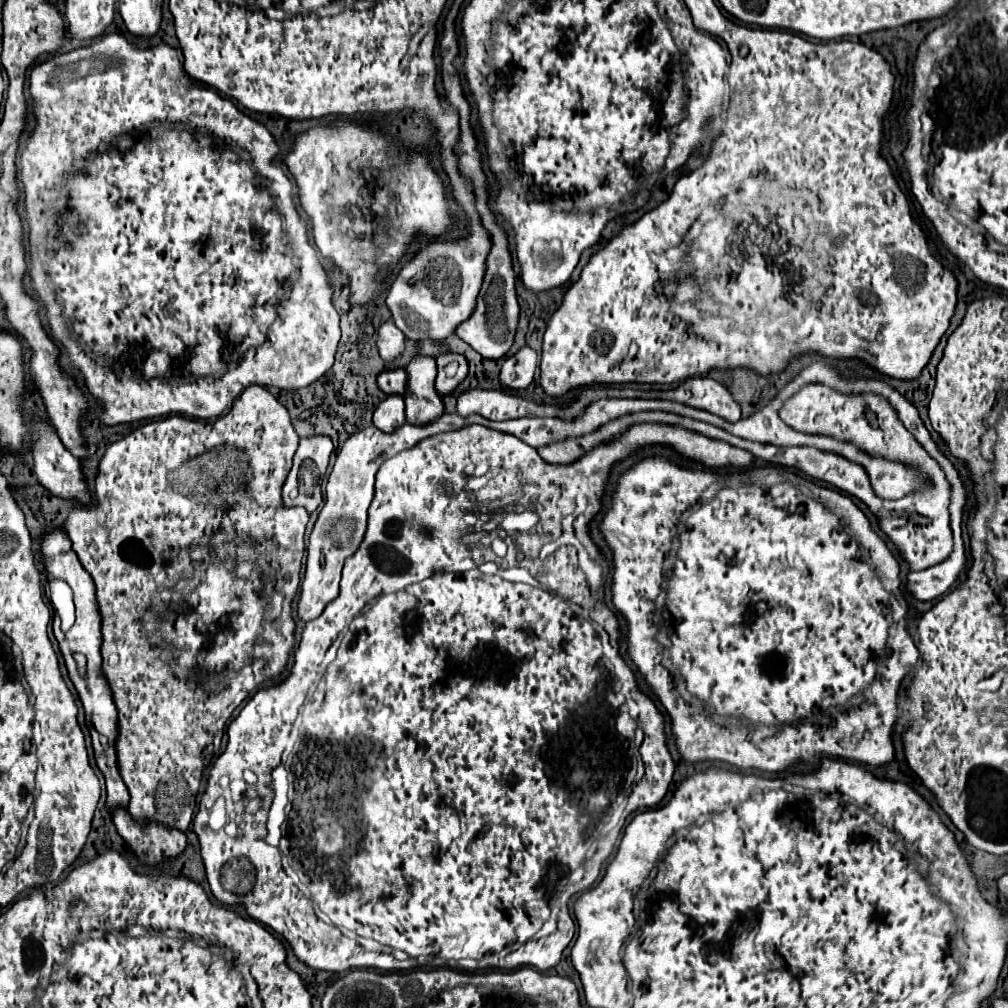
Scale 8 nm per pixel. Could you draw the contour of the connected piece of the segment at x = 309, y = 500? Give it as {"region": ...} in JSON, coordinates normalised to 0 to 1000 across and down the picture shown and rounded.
{"region":[[[309,433],[297,438],[291,464],[281,480],[281,500],[301,502],[307,510],[318,500],[318,474],[322,472],[331,442],[324,433]]]}

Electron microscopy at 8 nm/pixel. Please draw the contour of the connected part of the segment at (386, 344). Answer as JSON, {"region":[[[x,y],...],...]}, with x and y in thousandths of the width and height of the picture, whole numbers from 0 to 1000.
{"region":[[[386,317],[386,319],[378,321],[378,325],[376,325],[374,343],[376,343],[378,355],[380,355],[382,359],[390,359],[392,355],[396,355],[396,353],[400,351],[402,333],[400,333],[400,329]]]}

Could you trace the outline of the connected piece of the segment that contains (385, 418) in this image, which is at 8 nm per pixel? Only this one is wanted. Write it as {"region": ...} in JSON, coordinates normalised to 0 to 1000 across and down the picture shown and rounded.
{"region":[[[386,393],[384,397],[380,397],[370,411],[370,421],[378,429],[390,429],[398,421],[402,421],[402,399],[400,399],[400,395],[398,393]]]}

